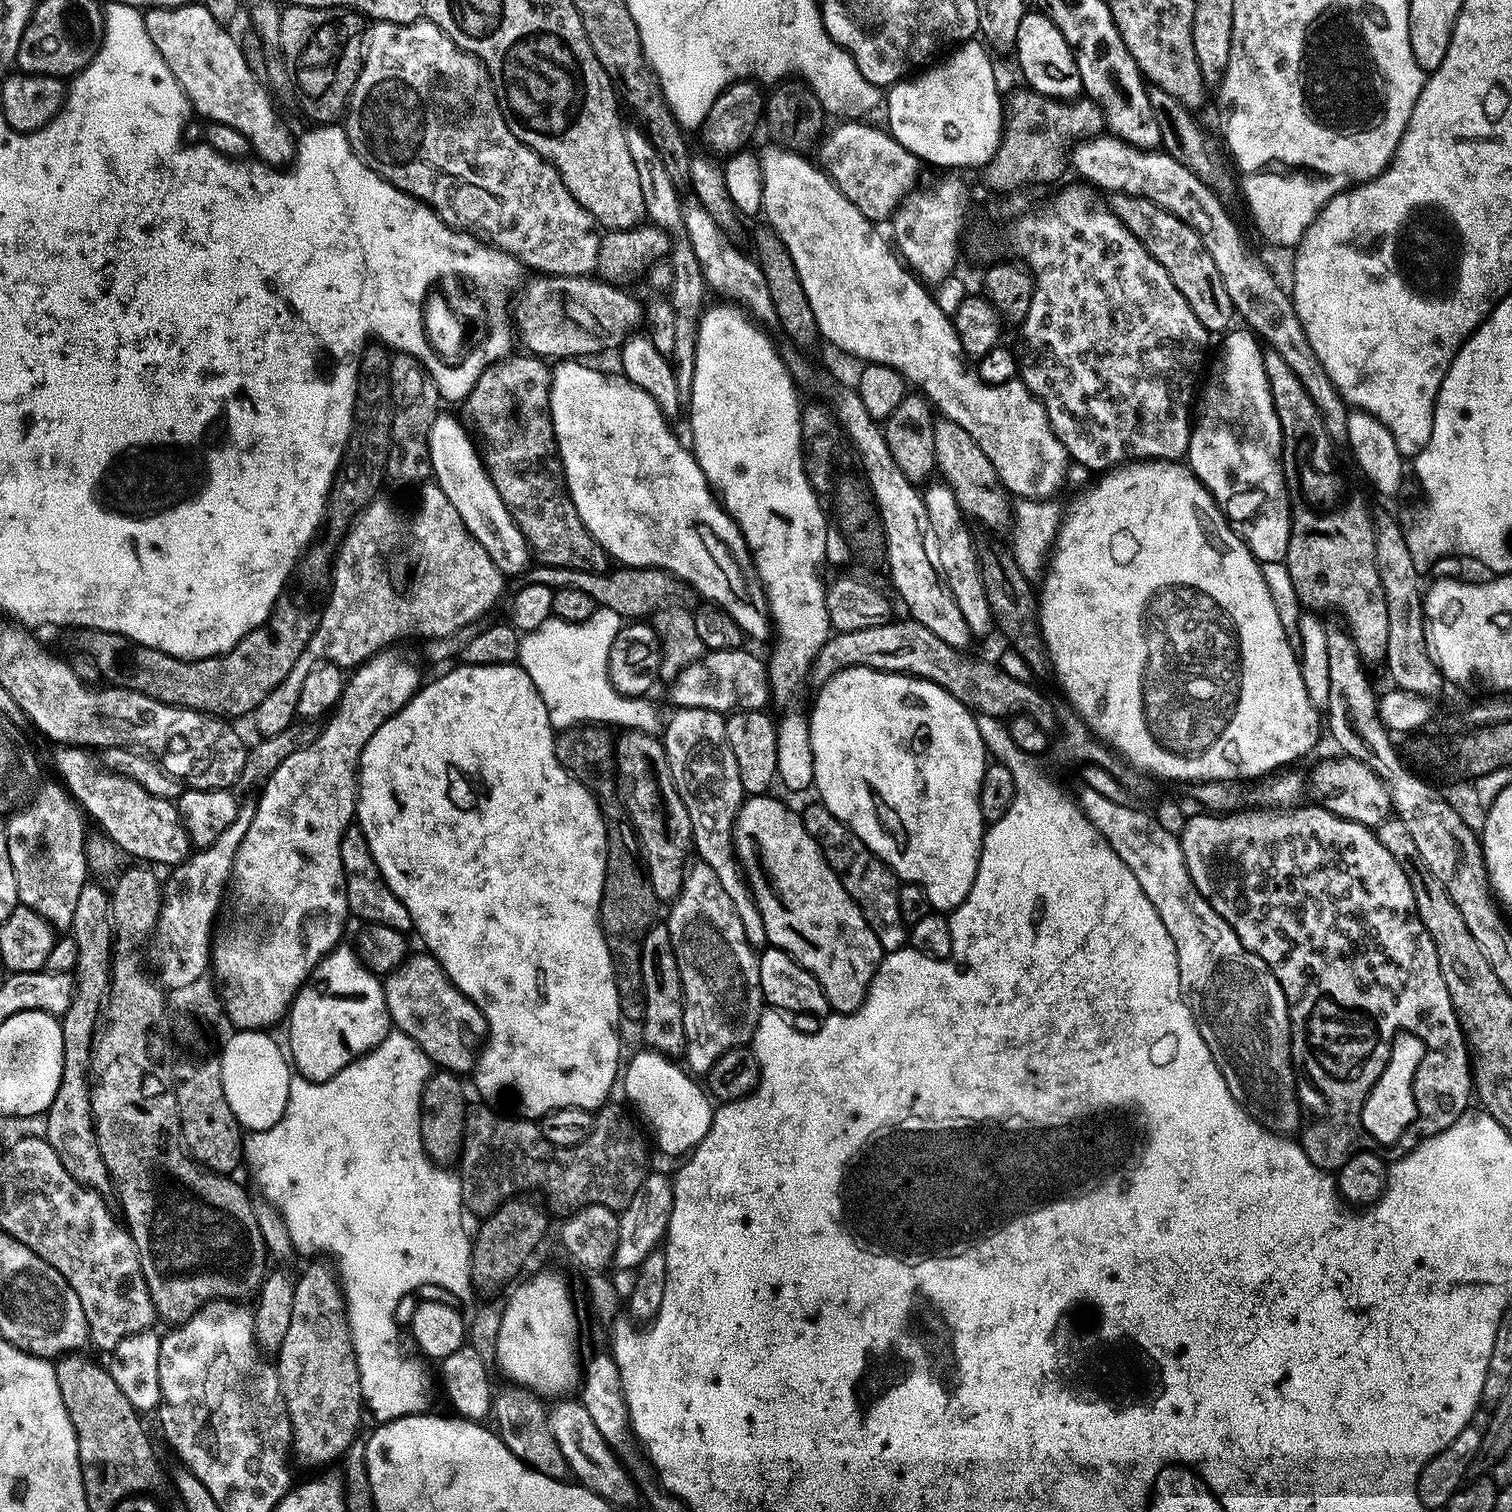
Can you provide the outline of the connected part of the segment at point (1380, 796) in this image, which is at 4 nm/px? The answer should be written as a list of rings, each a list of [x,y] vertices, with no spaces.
[[[1340,758],[1344,760],[1328,760],[1325,764],[1320,764],[1316,768],[1316,773],[1310,776],[1310,788],[1316,791],[1319,807],[1326,809],[1327,812],[1333,812],[1335,816],[1346,818],[1350,822],[1358,822],[1375,826],[1381,824],[1384,820],[1393,815],[1392,796],[1388,793],[1388,785],[1369,764],[1362,760],[1353,760],[1351,758]]]

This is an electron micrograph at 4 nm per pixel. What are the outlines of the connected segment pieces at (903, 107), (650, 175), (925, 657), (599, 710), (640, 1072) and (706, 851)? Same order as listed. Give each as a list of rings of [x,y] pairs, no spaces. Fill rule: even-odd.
[[[961,43],[951,53],[953,56],[949,60],[944,60],[941,64],[933,63],[919,74],[898,80],[887,89],[887,131],[891,132],[898,143],[906,150],[910,150],[910,154],[914,154],[916,159],[925,165],[937,164],[940,168],[980,170],[992,161],[998,150],[1000,137],[1004,135],[1006,108],[1005,105],[1000,105],[1000,88],[996,85],[996,68],[992,65],[992,56],[983,48],[985,47],[983,43],[980,43],[981,45],[976,43]]]
[[[630,124],[624,129],[626,146],[630,151],[630,158],[637,167],[638,182],[641,183],[645,215],[649,221],[658,228],[663,229],[668,235],[675,238],[669,260],[674,266],[674,282],[668,290],[668,297],[675,312],[675,339],[674,348],[670,355],[670,363],[675,371],[675,382],[678,385],[678,400],[682,406],[689,405],[692,399],[694,358],[697,348],[697,326],[700,313],[703,312],[706,301],[705,294],[708,294],[708,287],[701,273],[701,266],[698,258],[694,255],[693,247],[684,232],[682,222],[682,202],[678,198],[677,185],[666,173],[666,166],[662,164],[657,150],[653,147],[637,125]]]
[[[911,618],[903,619],[896,620],[893,624],[885,622],[870,626],[866,630],[836,632],[829,636],[828,641],[822,646],[822,650],[818,650],[818,654],[808,668],[807,682],[813,684],[813,689],[819,690],[823,684],[830,682],[830,678],[834,678],[834,674],[838,674],[847,668],[873,668],[879,672],[899,672],[906,676],[918,676],[921,680],[929,680],[938,686],[942,686],[942,690],[946,690],[951,696],[958,698],[958,702],[965,704],[973,713],[997,718],[1005,715],[1003,713],[1004,695],[1008,692],[1006,686],[1008,684],[1004,672],[999,666],[995,663],[983,664],[980,660],[967,660],[964,654],[959,654],[955,649],[946,646],[936,634],[930,634],[930,630],[926,630],[916,620]]]
[[[597,607],[586,622],[562,622],[558,619],[547,620],[538,626],[538,630],[525,632],[520,638],[520,654],[518,663],[520,667],[530,674],[530,682],[538,690],[542,702],[546,706],[546,714],[550,718],[553,729],[563,730],[584,726],[591,722],[596,726],[609,726],[617,724],[620,728],[637,728],[640,732],[656,734],[662,728],[662,716],[656,713],[654,705],[640,694],[628,695],[619,692],[612,684],[610,665],[612,662],[612,643],[614,638],[620,636],[622,627],[621,617],[613,610]]]
[[[641,1050],[625,1066],[625,1076],[620,1079],[620,1086],[623,1086],[627,1098],[632,1102],[639,1116],[642,1117],[643,1123],[641,1122],[641,1125],[646,1132],[648,1130],[647,1135],[650,1138],[652,1136],[662,1153],[670,1156],[687,1155],[700,1144],[712,1125],[714,1111],[711,1097],[707,1091],[702,1086],[701,1089],[694,1082],[696,1080],[680,1064],[679,1066],[671,1057],[667,1057],[663,1053],[655,1050]]]
[[[676,708],[673,716],[667,717],[662,728],[662,743],[664,757],[668,759],[668,774],[672,777],[672,785],[681,802],[686,806],[692,827],[692,844],[699,859],[714,874],[718,874],[718,882],[722,882],[722,890],[730,894],[730,902],[734,902],[734,910],[738,918],[742,918],[742,930],[746,930],[746,938],[754,946],[768,944],[766,926],[762,926],[762,914],[758,914],[758,906],[754,902],[752,892],[748,889],[747,879],[741,869],[740,861],[736,858],[734,833],[736,830],[736,816],[740,812],[741,804],[745,803],[746,793],[742,786],[742,778],[738,778],[738,762],[734,762],[734,750],[730,750],[730,742],[726,738],[725,717],[714,710],[701,708]]]

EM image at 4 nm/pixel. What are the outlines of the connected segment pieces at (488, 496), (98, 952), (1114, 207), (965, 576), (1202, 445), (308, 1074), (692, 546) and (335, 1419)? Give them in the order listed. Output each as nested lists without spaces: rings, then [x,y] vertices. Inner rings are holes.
[[[446,410],[434,418],[428,434],[428,458],[431,464],[431,475],[435,483],[442,488],[451,505],[464,523],[465,529],[471,534],[482,549],[494,562],[505,577],[516,576],[527,569],[530,547],[512,520],[503,499],[495,489],[494,482],[488,476],[488,470],[478,453],[477,445],[472,445],[464,424],[456,416],[451,416]]]
[[[88,882],[85,884],[84,888],[81,890],[81,894],[78,896],[78,904],[74,909],[73,914],[73,922],[72,927],[70,929],[70,937],[74,942],[74,946],[76,947],[76,966],[74,969],[74,979],[70,984],[70,999],[68,1002],[68,1009],[64,1011],[64,1015],[59,1017],[60,1026],[62,1028],[62,1043],[63,1043],[63,1057],[62,1057],[62,1076],[61,1081],[58,1082],[57,1093],[54,1095],[54,1100],[50,1104],[48,1111],[46,1113],[46,1119],[48,1121],[44,1124],[44,1129],[42,1129],[43,1135],[46,1137],[49,1146],[54,1150],[54,1154],[58,1154],[58,1162],[62,1162],[62,1166],[66,1166],[66,1170],[68,1173],[72,1175],[73,1178],[76,1179],[80,1184],[86,1184],[91,1186],[93,1189],[100,1190],[103,1189],[103,1184],[106,1185],[110,1180],[110,1173],[107,1167],[105,1167],[102,1162],[102,1158],[100,1157],[100,1151],[96,1146],[96,1135],[92,1130],[92,1108],[88,1105],[88,1098],[90,1095],[90,1080],[89,1080],[89,1072],[90,1072],[90,1057],[92,1054],[92,1031],[94,1030],[94,1026],[96,1025],[96,1019],[100,1016],[100,1009],[109,995],[110,989],[108,989],[108,984],[110,988],[110,976],[108,980],[108,955],[113,955],[114,952],[114,933],[112,930],[112,922],[110,919],[110,896],[107,891],[104,892],[99,888],[98,885],[93,884],[93,882]]]
[[[1113,192],[1110,200],[1112,213],[1124,223],[1126,230],[1130,230],[1130,234],[1134,234],[1147,248],[1148,253],[1166,270],[1166,274],[1170,274],[1170,282],[1174,282],[1178,294],[1186,298],[1190,310],[1194,310],[1194,318],[1202,322],[1205,333],[1223,333],[1229,327],[1227,324],[1234,320],[1234,309],[1230,302],[1230,294],[1226,294],[1222,274],[1218,274],[1214,258],[1206,254],[1202,238],[1198,238],[1198,234],[1193,228],[1186,226],[1186,222],[1182,222],[1164,208],[1159,208],[1145,196],[1127,196],[1124,192]],[[1168,243],[1172,243],[1172,248]]]
[[[943,482],[929,483],[923,489],[926,518],[932,527],[932,540],[934,541],[934,563],[940,569],[945,588],[954,594],[954,602],[958,602],[958,610],[962,610],[962,618],[966,618],[966,626],[973,637],[980,638],[988,631],[993,631],[994,623],[990,605],[983,588],[980,561],[978,559],[978,546],[972,542],[972,532],[969,521],[963,510],[958,506],[956,495],[951,492],[948,485]]]
[[[1229,331],[1223,337],[1224,349],[1221,350],[1208,381],[1205,384],[1203,381],[1202,391],[1198,396],[1200,417],[1197,420],[1195,417],[1188,433],[1186,464],[1192,469],[1196,479],[1208,489],[1231,531],[1247,544],[1257,561],[1260,564],[1278,563],[1288,555],[1290,531],[1288,489],[1284,486],[1284,469],[1278,459],[1282,452],[1280,423],[1268,389],[1261,345],[1251,331],[1243,331]]]
[[[337,946],[316,964],[305,984],[292,999],[292,1006],[286,1016],[288,1024],[287,1051],[295,1071],[307,1080],[328,1080],[338,1074],[350,1062],[374,1050],[386,1039],[390,1031],[388,1007],[384,997],[384,986],[381,977],[375,976],[364,967],[356,957],[355,947]]]
[[[561,359],[551,369],[549,394],[553,432],[564,464],[568,494],[577,508],[578,518],[613,561],[620,560],[616,562],[629,568],[655,568],[671,574],[677,581],[686,582],[703,601],[728,614],[747,639],[762,642],[770,638],[771,612],[746,542],[724,544],[724,540],[720,540],[716,548],[700,548],[700,536],[708,536],[708,532],[700,532],[700,528],[712,528],[712,524],[708,524],[712,516],[704,516],[704,512],[712,512],[717,497],[714,495],[708,500],[714,493],[696,457],[685,445],[684,448],[680,445],[679,438],[668,425],[671,424],[669,417],[646,390],[623,378],[607,380],[588,364],[579,359]]]
[[[308,1264],[304,1268],[304,1273],[295,1277],[294,1283],[294,1311],[290,1314],[290,1326],[286,1330],[286,1338],[282,1338],[282,1346],[275,1353],[274,1360],[276,1373],[280,1379],[280,1389],[286,1402],[288,1417],[292,1423],[292,1448],[308,1464],[328,1464],[331,1460],[339,1461],[343,1457],[345,1450],[350,1446],[350,1442],[357,1439],[360,1428],[360,1412],[362,1413],[362,1386],[360,1385],[360,1375],[358,1374],[358,1362],[352,1349],[352,1335],[348,1329],[348,1305],[344,1303],[344,1289],[340,1286],[340,1277],[333,1265],[328,1264]]]

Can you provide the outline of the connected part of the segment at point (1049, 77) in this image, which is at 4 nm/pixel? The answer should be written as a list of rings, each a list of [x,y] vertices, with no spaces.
[[[1039,10],[1025,11],[1022,22],[1018,22],[1018,34],[1014,45],[1016,60],[1020,63],[1020,72],[1029,89],[1042,96],[1051,96],[1065,102],[1081,95],[1080,75],[1072,48],[1066,42],[1062,30]]]

